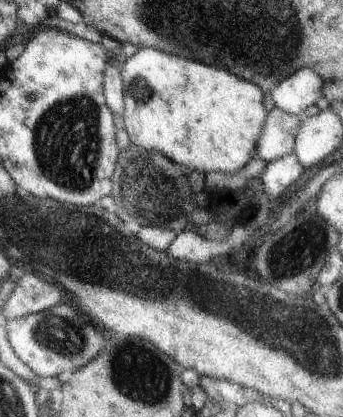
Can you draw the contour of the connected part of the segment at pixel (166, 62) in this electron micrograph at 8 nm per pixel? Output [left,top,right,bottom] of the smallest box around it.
[120,48,267,174]

